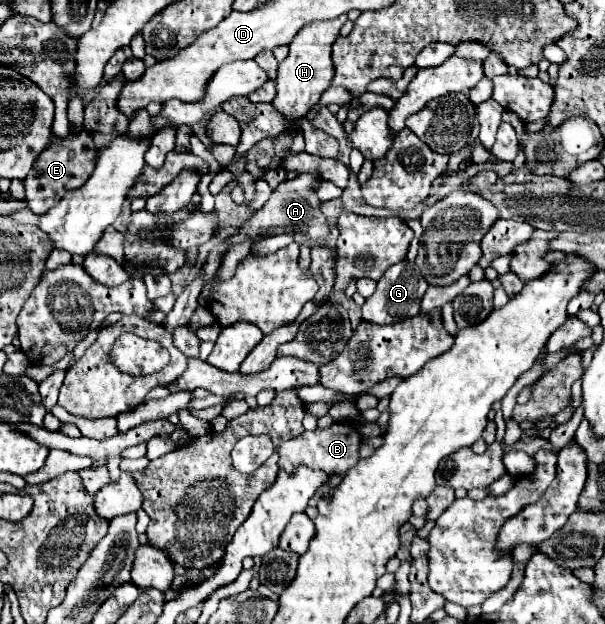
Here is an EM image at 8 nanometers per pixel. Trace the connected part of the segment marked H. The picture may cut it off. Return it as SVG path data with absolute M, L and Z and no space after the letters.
M346 16L334 18L334 20L322 20L314 22L310 26L304 26L296 38L290 42L290 52L288 58L284 58L278 64L278 78L276 78L276 98L272 100L274 108L280 110L286 116L286 128L288 130L298 130L298 126L292 122L296 118L304 118L306 112L320 100L320 94L330 86L332 82L332 60L330 60L330 50L334 40L340 36L340 28L346 22Z

